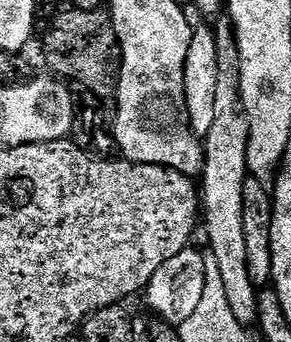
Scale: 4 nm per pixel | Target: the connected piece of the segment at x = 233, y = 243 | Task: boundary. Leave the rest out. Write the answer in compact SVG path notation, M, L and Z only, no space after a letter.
M230 21L214 23L217 48L217 88L213 95L214 115L209 132L201 139L203 168L201 179L201 218L207 221L207 242L211 245L210 257L221 272L221 284L225 284L225 296L233 316L244 324L251 324L259 316L259 295L251 283L245 252L245 226L243 224L243 185L249 182L247 173L247 149L249 148L249 124L243 115L243 101L239 95L241 60L235 39L235 27Z

